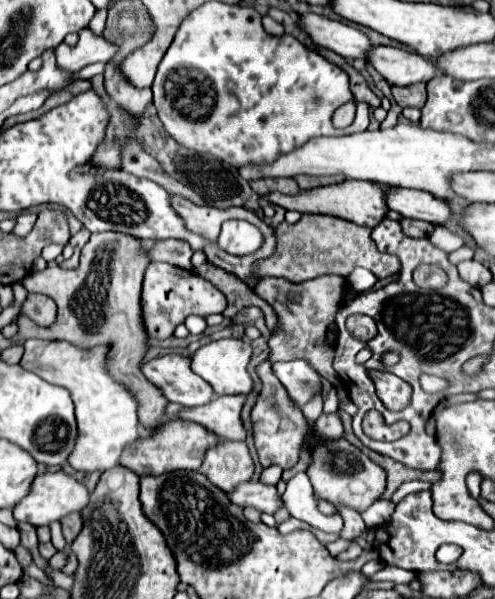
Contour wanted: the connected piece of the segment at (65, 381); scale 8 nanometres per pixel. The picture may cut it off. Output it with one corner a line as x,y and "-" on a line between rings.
26,340
24,356
20,366
24,370
34,372
42,380
62,386
70,392
76,406
76,424
78,436
72,454
68,456
68,464
80,472
106,472
118,464
120,452
140,438
138,432
138,414
136,402
130,392
112,380
106,370
106,346
92,350
78,350
68,342
48,342
48,340

